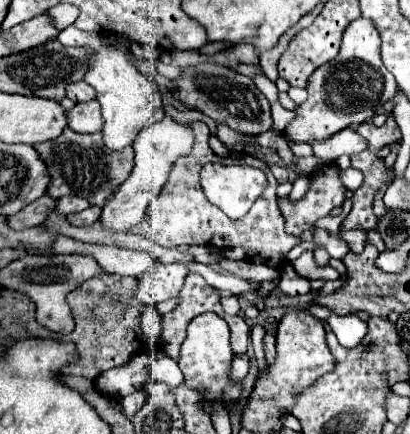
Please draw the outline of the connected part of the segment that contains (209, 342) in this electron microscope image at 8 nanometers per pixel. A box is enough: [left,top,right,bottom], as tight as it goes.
[180,313,240,411]

